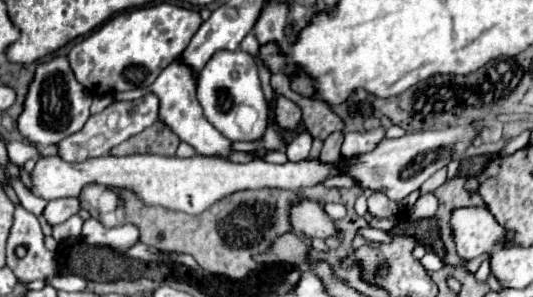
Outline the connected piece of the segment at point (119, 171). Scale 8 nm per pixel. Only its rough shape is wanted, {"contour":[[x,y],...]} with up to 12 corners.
{"contour":[[219,157],[37,159],[31,193],[127,187],[191,215],[241,189],[299,191],[341,171]]}

